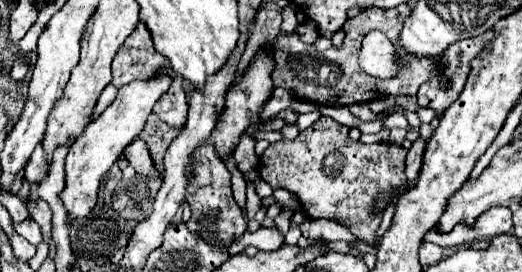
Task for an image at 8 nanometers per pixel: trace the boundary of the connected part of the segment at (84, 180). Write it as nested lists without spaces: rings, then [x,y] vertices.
[[[162,71],[148,81],[130,81],[128,85],[118,89],[116,99],[106,107],[106,111],[98,119],[88,123],[82,135],[76,137],[66,157],[66,189],[60,193],[60,199],[64,201],[64,207],[68,209],[68,217],[72,221],[86,217],[94,209],[102,175],[110,169],[112,163],[118,161],[122,149],[140,135],[154,103],[168,91],[170,83],[172,77]]]

